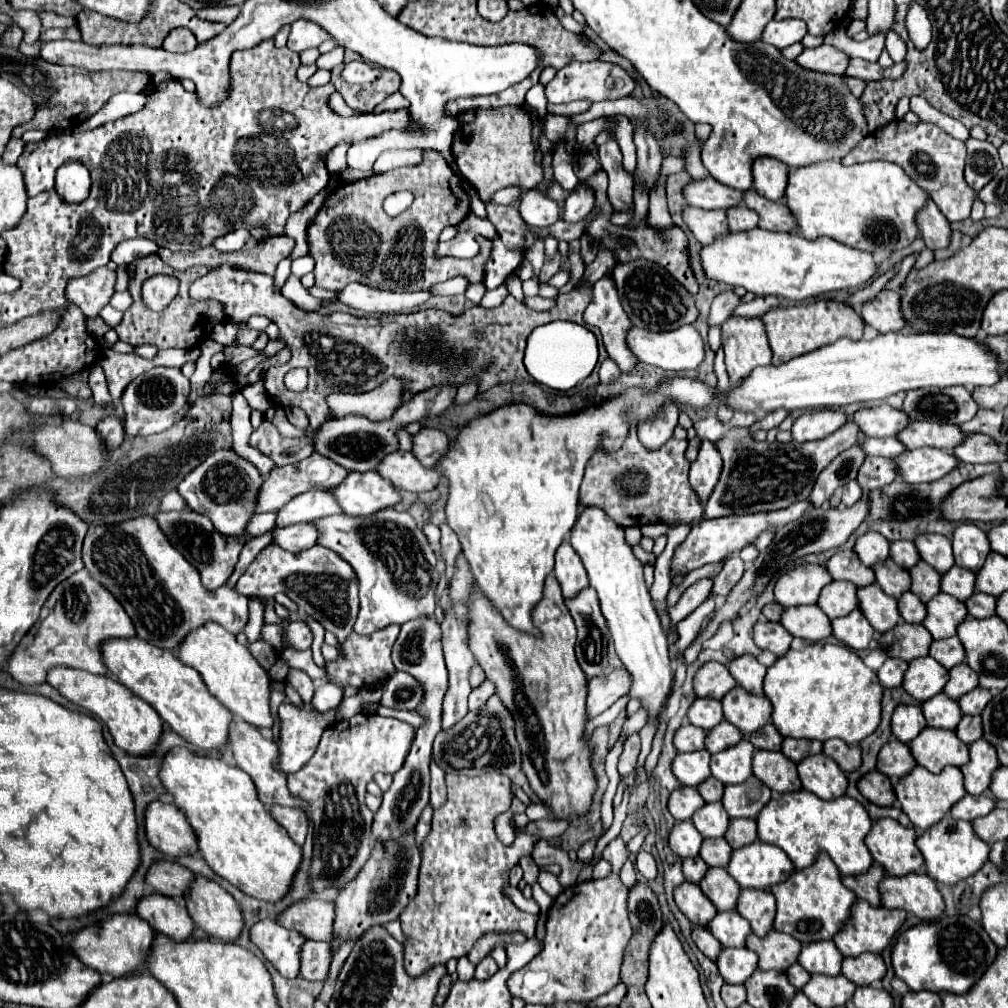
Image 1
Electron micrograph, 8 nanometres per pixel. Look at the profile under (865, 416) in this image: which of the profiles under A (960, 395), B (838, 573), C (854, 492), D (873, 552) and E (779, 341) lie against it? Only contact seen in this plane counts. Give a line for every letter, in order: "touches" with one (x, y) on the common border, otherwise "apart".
A: touches (905, 413)
B: apart
C: apart
D: apart
E: apart

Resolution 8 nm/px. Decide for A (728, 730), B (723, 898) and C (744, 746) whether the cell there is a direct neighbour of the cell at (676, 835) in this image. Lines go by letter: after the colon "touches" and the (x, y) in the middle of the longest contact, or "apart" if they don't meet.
A: apart
B: apart
C: apart

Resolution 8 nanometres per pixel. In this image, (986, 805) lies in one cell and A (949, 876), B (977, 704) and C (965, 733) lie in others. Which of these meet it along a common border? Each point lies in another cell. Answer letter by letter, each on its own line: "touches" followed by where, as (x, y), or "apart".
A: touches (960, 819)
B: apart
C: apart

